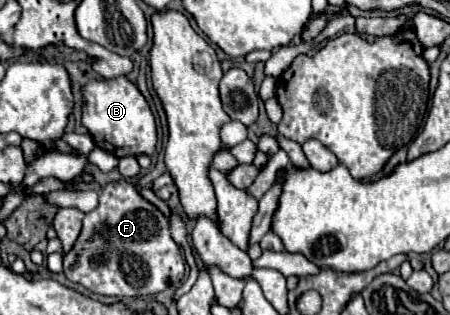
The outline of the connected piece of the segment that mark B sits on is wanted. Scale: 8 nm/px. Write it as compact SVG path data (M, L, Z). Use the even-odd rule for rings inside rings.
M112 77L112 79L94 79L82 87L82 125L92 135L96 147L120 157L128 155L152 155L156 151L156 121L148 107L148 101L138 91L136 83L128 77Z

